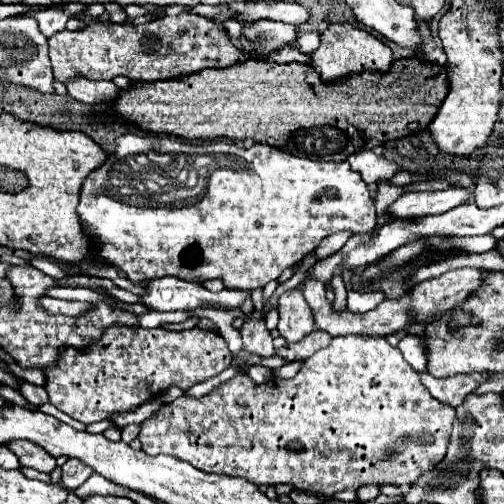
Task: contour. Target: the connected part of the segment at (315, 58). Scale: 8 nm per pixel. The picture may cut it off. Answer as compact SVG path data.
M348 22L342 24L330 24L322 34L320 34L320 48L312 52L312 66L316 70L320 70L320 78L326 82L336 82L342 80L346 76L354 76L354 74L362 74L366 70L370 72L388 72L394 58L392 58L392 50L380 42L374 34L360 30Z

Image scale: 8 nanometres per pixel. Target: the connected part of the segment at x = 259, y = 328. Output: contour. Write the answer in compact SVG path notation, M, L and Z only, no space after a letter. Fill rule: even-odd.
M250 321L245 322L240 328L240 334L242 334L242 342L244 342L242 348L246 352L258 354L262 358L268 358L274 354L273 338L264 323L256 322L254 325Z

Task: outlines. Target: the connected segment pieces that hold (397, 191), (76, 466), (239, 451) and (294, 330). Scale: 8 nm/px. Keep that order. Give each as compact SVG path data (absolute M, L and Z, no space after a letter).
M380 180L380 186L378 186L378 194L376 194L376 208L388 208L388 204L392 200L396 200L398 196L402 196L402 188L398 186L390 186L386 180Z
M68 460L64 466L62 466L62 484L72 490L72 488L78 488L80 484L84 484L88 480L88 476L92 474L94 470L88 468L86 464L80 464L80 460Z
M340 336L330 342L328 348L318 350L314 356L304 360L304 366L292 380L282 380L282 378L270 378L264 384L254 384L250 376L234 376L232 380L220 384L214 388L210 394L202 398L176 398L170 404L162 404L162 408L150 418L144 420L140 426L138 440L142 442L142 450L156 456L156 454L170 454L180 460L190 462L194 468L200 468L202 472L210 474L226 474L226 476L236 476L236 478L246 478L256 486L276 486L276 484L290 484L298 490L308 490L320 496L332 496L342 490L358 490L366 484L396 484L396 486L410 486L416 480L420 480L426 472L434 470L446 456L446 448L450 444L450 430L454 422L454 408L450 404L444 404L436 400L428 388L420 382L420 376L412 370L412 366L402 358L400 350L390 346L384 338L370 338L370 336Z
M286 292L280 296L280 322L278 330L280 336L288 340L288 344L294 344L302 340L306 334L314 330L314 318L312 310L308 308L304 296L300 292Z

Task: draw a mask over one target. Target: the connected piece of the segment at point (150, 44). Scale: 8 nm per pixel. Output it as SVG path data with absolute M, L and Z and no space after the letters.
M180 12L176 16L162 16L156 20L150 20L146 24L134 26L134 24L112 24L112 22L90 22L86 28L78 32L62 30L56 32L54 36L48 38L50 46L50 60L54 68L54 78L58 82L66 82L72 76L86 76L90 80L112 80L114 76L122 74L130 80L166 80L172 76L182 76L182 74L192 74L200 72L204 68L226 68L236 64L242 58L242 50L234 46L230 40L226 28L222 26L220 20L214 18L204 18L194 12Z

